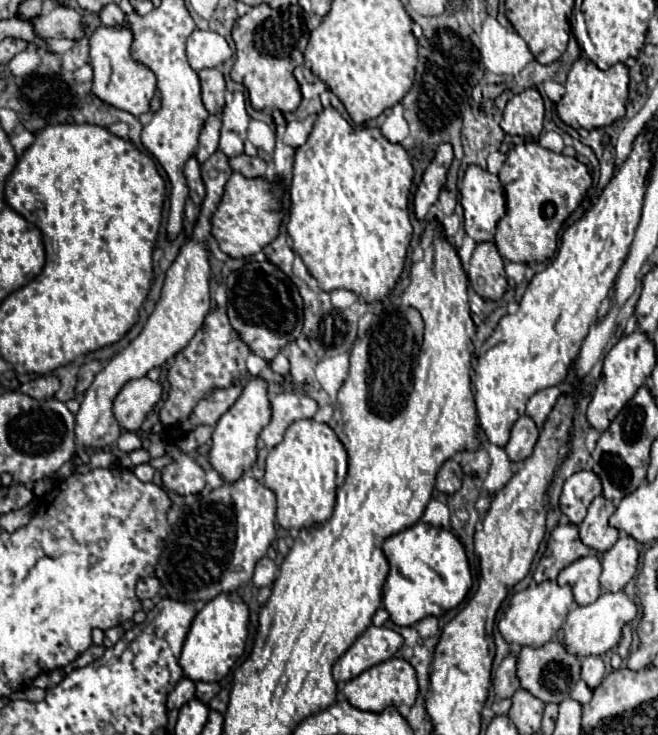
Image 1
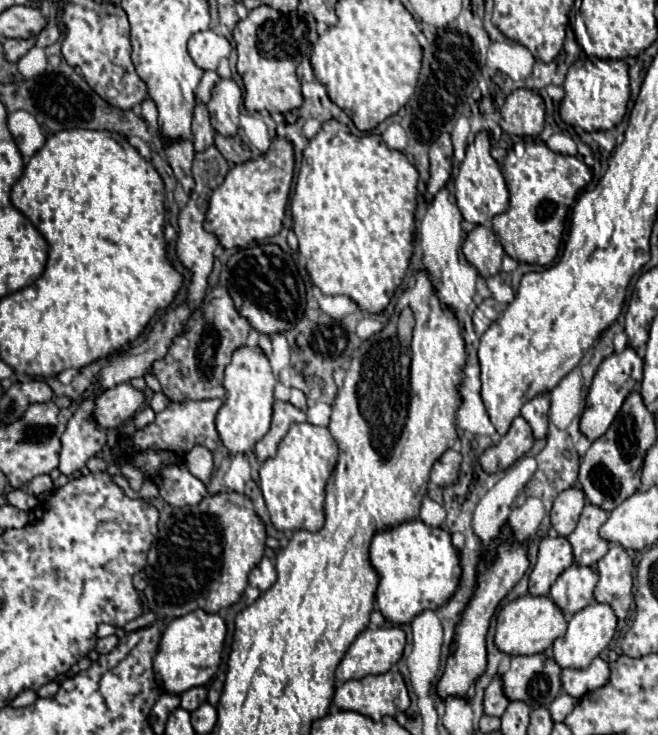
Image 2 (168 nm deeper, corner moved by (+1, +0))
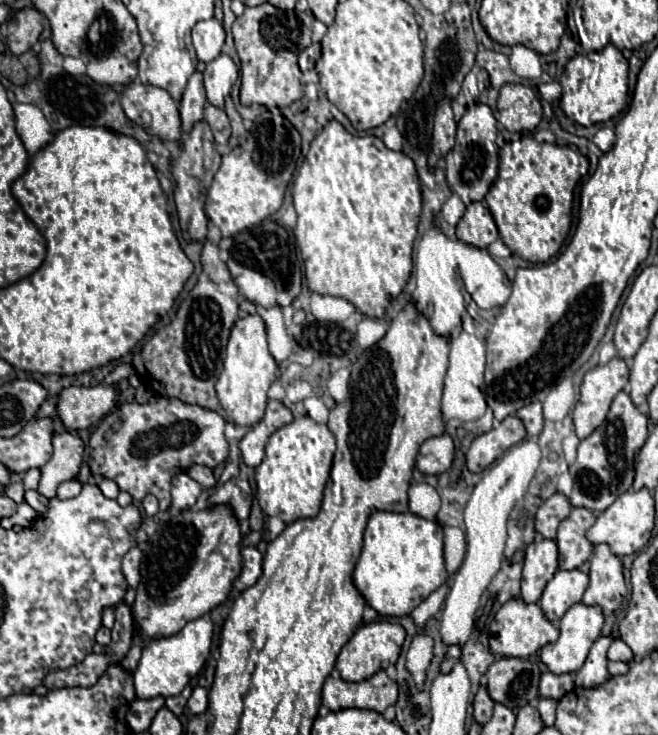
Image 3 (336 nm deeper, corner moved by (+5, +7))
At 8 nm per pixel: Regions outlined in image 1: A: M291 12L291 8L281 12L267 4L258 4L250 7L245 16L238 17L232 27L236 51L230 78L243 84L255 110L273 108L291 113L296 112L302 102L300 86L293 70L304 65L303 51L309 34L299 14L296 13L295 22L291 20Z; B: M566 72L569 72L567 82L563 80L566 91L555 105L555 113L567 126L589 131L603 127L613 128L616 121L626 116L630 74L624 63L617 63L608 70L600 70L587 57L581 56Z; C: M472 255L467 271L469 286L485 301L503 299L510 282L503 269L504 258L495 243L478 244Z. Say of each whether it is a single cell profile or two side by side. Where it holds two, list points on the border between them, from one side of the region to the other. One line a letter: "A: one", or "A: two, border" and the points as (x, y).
A: one
B: one
C: one

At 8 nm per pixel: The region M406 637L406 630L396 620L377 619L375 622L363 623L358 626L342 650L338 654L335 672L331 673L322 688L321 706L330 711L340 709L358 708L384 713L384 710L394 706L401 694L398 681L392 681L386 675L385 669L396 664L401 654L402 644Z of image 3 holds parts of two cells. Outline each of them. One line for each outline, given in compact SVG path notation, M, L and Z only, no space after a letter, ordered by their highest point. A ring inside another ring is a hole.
M380 618L375 622L361 624L358 626L358 630L352 634L352 638L342 646L335 664L336 674L344 681L350 682L360 682L372 677L374 673L396 664L405 637L404 626L396 620Z
M380 670L364 681L350 682L336 672L331 673L322 688L321 706L330 711L358 708L382 714L401 697L398 681L392 681L386 674L385 670Z

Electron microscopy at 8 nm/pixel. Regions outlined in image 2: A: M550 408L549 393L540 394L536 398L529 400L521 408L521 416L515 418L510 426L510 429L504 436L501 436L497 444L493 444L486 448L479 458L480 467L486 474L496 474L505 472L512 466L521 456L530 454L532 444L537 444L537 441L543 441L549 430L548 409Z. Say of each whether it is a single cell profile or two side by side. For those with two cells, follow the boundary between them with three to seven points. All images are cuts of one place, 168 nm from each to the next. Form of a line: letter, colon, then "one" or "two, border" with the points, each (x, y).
A: two, border (520, 417), (527, 423), (537, 440)

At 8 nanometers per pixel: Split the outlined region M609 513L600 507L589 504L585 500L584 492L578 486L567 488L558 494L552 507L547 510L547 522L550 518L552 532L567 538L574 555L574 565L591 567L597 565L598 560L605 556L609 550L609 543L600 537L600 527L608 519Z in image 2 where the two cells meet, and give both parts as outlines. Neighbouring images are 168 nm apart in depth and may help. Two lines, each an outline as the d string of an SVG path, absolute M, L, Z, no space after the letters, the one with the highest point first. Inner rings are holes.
M578 486L567 488L558 494L552 507L547 510L547 522L550 518L552 532L567 538L576 529L577 520L586 505L584 492Z
M586 503L577 520L576 529L567 536L574 555L574 565L591 567L609 550L609 543L600 537L600 527L609 513L594 504Z

